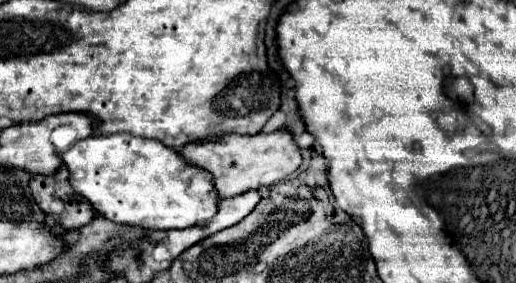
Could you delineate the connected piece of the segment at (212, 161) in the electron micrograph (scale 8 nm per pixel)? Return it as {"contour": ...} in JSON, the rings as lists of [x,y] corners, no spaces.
{"contour":[[[276,130],[270,134],[254,134],[254,136],[238,136],[228,134],[218,140],[204,140],[186,144],[180,150],[180,156],[186,158],[190,166],[198,166],[212,174],[214,188],[220,198],[234,198],[244,194],[246,190],[258,190],[262,186],[272,186],[292,174],[302,158],[298,146],[292,140],[292,134],[286,130]]]}

